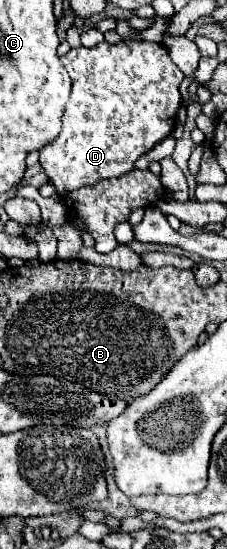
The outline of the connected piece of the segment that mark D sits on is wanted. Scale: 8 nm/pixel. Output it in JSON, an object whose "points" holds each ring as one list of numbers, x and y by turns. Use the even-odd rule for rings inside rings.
{"points":[[125,39,117,45,103,41,93,49,77,47,63,55,61,61,72,79,71,97,65,105,61,135,41,149,41,167,47,179,55,185,57,195,67,197,73,189,131,171,133,163,143,153,171,135,177,123,177,109,181,105,179,85,183,81,183,73,169,59,169,53,163,45,131,39]]}

